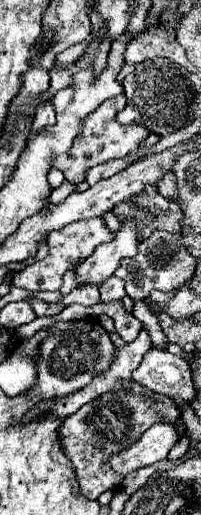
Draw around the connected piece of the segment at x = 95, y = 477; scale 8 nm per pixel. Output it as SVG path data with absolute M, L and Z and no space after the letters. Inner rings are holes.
M131 381L129 393L107 393L107 397L101 397L91 405L83 405L77 413L65 417L59 435L67 455L71 455L71 461L75 465L75 473L83 495L87 495L89 499L97 499L103 491L119 487L123 477L119 477L117 473L103 473L107 469L107 457L133 445L141 437L141 433L149 429L153 423L175 423L179 415L181 413L171 399ZM143 395L155 397L157 405L149 407Z

